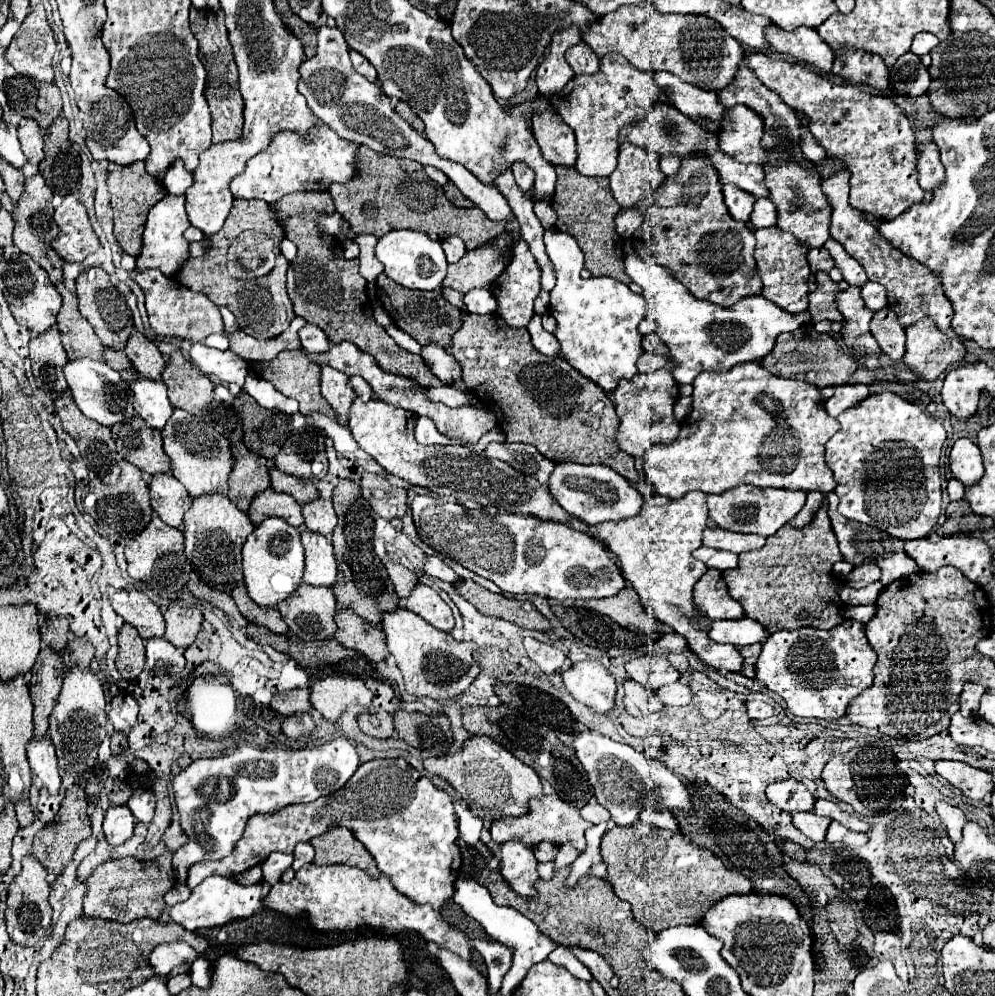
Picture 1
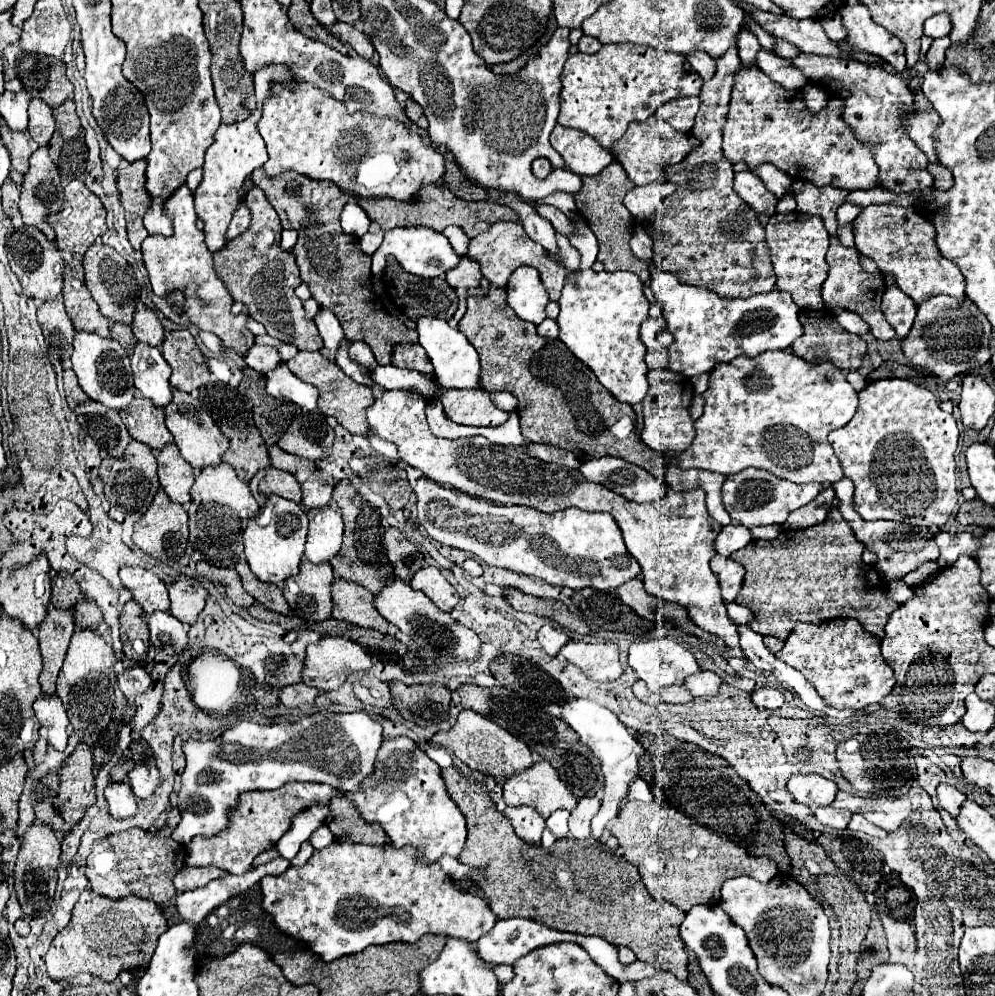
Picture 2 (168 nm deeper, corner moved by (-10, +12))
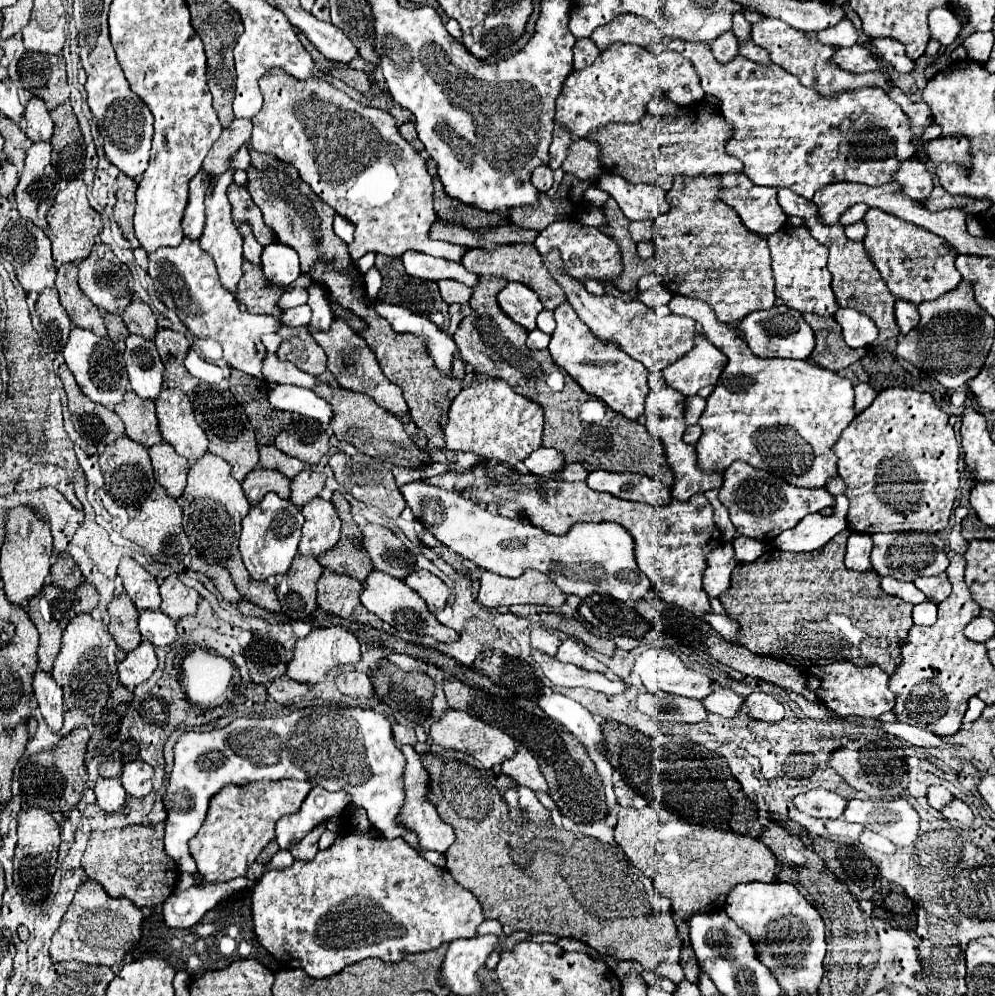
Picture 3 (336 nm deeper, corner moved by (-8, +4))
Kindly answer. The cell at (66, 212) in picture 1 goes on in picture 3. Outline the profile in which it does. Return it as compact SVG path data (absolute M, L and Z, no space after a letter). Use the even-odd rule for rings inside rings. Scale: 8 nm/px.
M72 179L66 189L58 191L52 209L48 211L48 237L52 241L52 257L56 261L82 261L90 255L96 235L102 231L102 217L96 213L86 197L86 183Z

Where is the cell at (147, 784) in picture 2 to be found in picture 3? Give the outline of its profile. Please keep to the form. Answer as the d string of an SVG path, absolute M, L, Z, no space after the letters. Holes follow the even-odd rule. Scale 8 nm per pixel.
M140 759L128 761L122 767L122 787L132 795L132 797L146 797L152 791L152 767Z

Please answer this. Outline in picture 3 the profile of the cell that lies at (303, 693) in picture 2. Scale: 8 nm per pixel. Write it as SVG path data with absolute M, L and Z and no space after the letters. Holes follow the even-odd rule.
M278 677L274 679L270 685L268 685L268 695L280 703L280 705L286 705L290 701L298 701L302 699L304 695L308 693L308 685L306 683L298 683L290 677Z

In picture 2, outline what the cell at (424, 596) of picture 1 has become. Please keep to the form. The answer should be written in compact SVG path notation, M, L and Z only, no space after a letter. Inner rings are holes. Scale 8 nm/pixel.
M422 567L412 577L410 585L412 589L422 591L426 597L430 597L436 603L436 607L442 611L452 611L460 601L456 589L444 579L440 569L436 567Z

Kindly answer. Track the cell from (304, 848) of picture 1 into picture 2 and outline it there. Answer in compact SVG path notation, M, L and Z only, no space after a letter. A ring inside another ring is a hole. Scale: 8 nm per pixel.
M322 825L322 827L318 827L318 829L310 835L308 841L312 843L314 849L324 849L324 847L328 847L328 845L334 841L334 837L332 837L332 835L328 833L328 829Z

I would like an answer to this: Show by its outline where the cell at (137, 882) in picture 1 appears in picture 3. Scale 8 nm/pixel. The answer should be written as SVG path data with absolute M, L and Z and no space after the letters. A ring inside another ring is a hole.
M164 823L126 825L104 833L94 833L82 855L82 869L88 879L98 881L110 897L126 897L136 907L162 905L174 891L178 867L164 851Z

